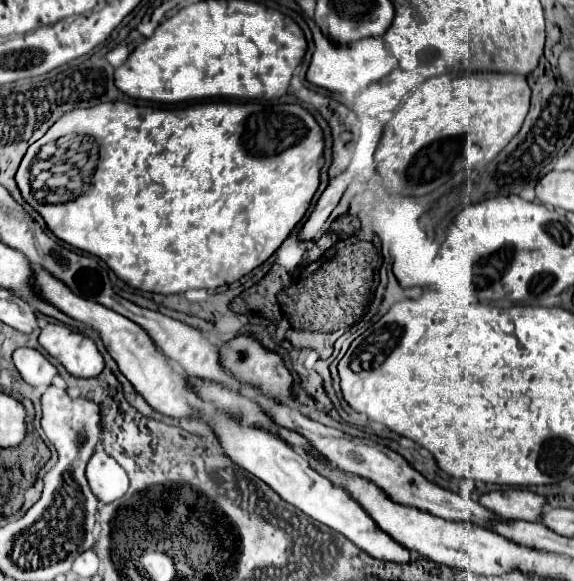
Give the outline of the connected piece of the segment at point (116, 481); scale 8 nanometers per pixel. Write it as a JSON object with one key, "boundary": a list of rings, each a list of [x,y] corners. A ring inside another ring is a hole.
{"boundary":[[[96,449],[86,467],[86,479],[98,499],[104,503],[120,499],[128,491],[128,475],[104,449]]]}

